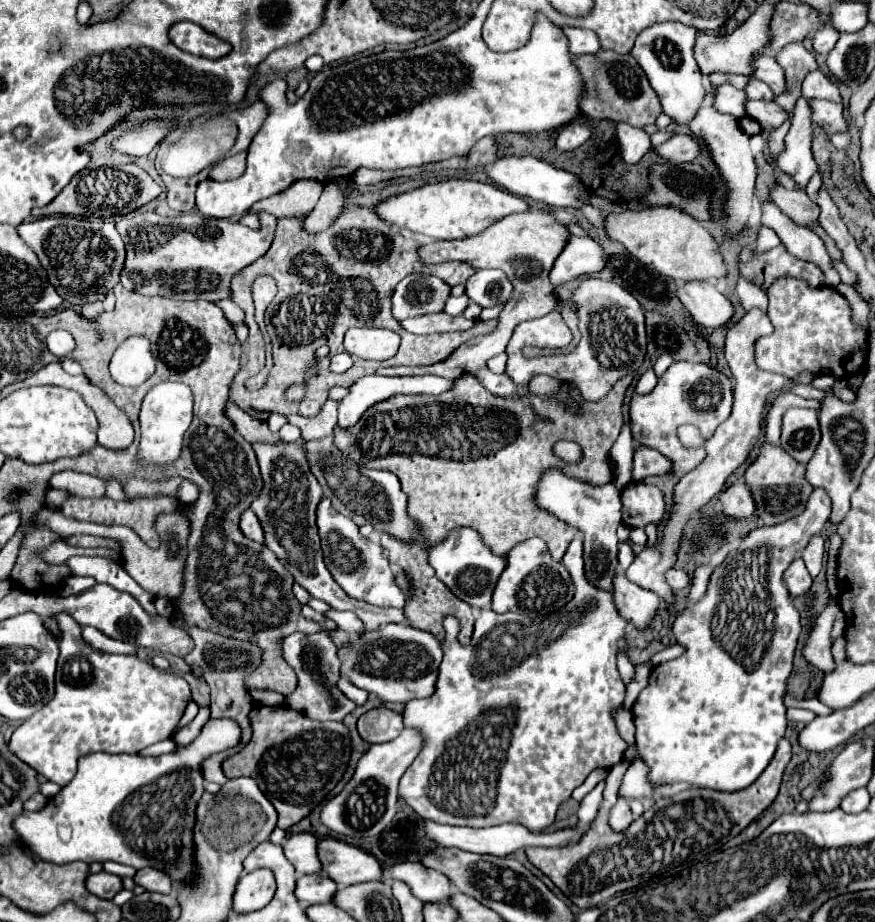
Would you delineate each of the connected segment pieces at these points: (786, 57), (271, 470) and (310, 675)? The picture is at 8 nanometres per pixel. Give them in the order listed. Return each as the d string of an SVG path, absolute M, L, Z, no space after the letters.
M792 43L792 45L784 47L778 53L776 61L784 67L784 71L786 71L786 83L788 83L786 93L778 95L776 103L782 105L792 115L796 97L800 97L800 85L802 85L802 81L804 81L804 77L808 73L812 73L812 71L818 69L818 63L816 63L814 55L804 49L802 43Z
M254 443L254 451L260 463L260 471L264 477L264 489L258 499L252 503L252 511L258 515L264 533L266 533L266 547L276 553L276 557L288 565L288 571L294 575L294 581L300 583L312 597L326 601L338 611L354 611L366 625L366 631L378 629L388 623L408 623L404 609L382 609L358 599L352 599L340 589L326 569L320 549L320 537L316 529L316 505L322 499L322 489L316 477L310 473L304 449L298 443L280 443L280 445L266 445Z
M324 631L314 635L292 633L282 641L282 657L298 677L294 693L286 697L290 709L300 711L316 721L342 721L348 713L356 709L356 703L350 701L336 685L340 679L340 659L336 657L336 651L336 645Z

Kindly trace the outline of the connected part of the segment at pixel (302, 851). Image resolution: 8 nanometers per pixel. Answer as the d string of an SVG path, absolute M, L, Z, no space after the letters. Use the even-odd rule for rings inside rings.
M294 833L284 841L284 855L298 875L320 873L318 843L320 839L314 833Z

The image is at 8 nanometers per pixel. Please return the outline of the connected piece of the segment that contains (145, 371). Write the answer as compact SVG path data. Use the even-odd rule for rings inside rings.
M142 335L128 337L112 355L110 375L122 385L142 385L156 369L150 341Z

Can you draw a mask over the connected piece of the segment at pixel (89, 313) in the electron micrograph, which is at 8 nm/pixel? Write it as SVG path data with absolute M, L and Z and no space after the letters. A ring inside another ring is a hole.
M100 301L84 303L80 315L82 315L86 321L94 321L94 319L98 319L98 317L102 315L102 311L104 311L104 308L102 308L102 302Z

